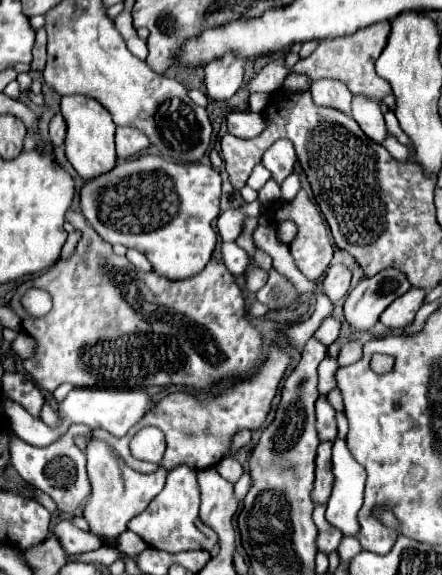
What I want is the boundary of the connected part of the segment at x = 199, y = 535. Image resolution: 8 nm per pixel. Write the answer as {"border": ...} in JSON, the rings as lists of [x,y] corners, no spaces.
{"border":[[[178,466],[168,472],[168,480],[158,498],[138,516],[128,522],[128,530],[138,534],[146,544],[166,552],[182,552],[182,550],[208,550],[212,552],[218,544],[216,532],[206,526],[200,516],[200,490],[196,482],[196,470],[188,466]]]}

